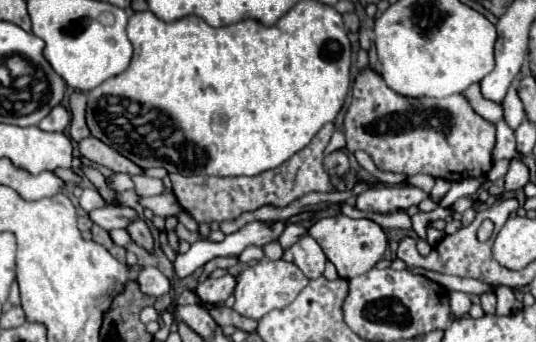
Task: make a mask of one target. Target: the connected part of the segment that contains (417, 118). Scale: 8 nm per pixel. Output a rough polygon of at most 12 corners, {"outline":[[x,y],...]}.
{"outline":[[372,69],[346,147],[378,169],[484,177],[496,131],[462,95],[410,99]]}

